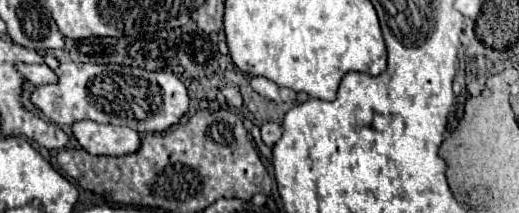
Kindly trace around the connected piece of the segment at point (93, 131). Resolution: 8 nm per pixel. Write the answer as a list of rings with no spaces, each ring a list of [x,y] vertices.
[[[78,121],[72,125],[72,133],[90,155],[128,155],[140,147],[140,135],[122,125]]]

